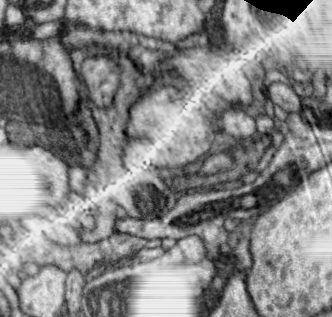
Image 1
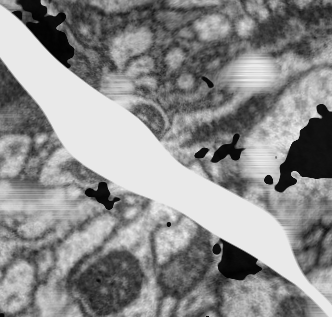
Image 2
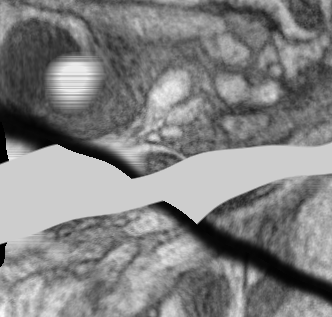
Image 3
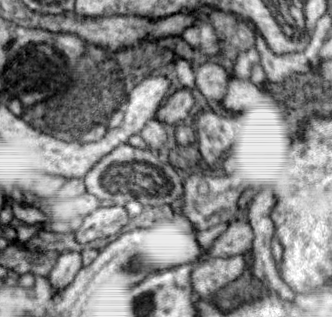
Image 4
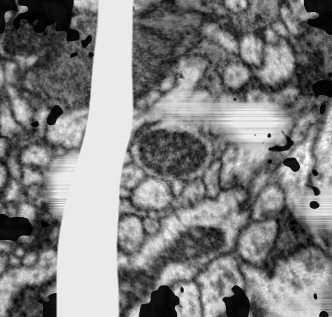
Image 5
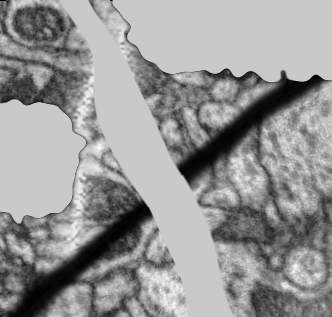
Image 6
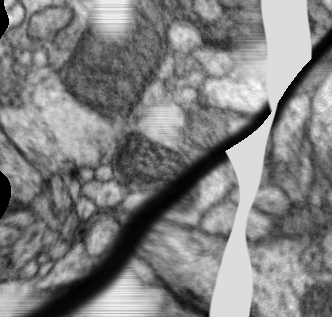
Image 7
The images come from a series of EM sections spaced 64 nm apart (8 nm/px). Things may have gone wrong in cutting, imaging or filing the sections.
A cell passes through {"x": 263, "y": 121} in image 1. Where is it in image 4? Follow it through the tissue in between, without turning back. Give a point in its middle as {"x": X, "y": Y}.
{"x": 244, "y": 95}

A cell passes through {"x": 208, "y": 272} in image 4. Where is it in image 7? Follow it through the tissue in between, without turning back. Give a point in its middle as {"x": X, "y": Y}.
{"x": 227, "y": 219}

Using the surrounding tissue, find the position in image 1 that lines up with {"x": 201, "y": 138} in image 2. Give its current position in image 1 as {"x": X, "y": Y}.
{"x": 211, "y": 214}

